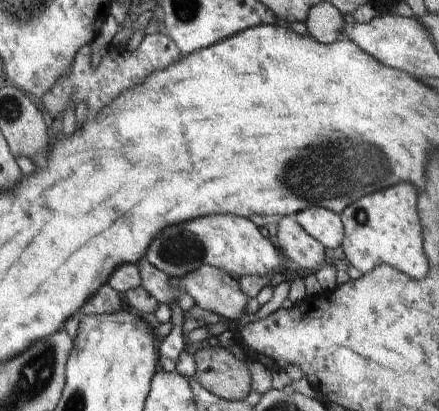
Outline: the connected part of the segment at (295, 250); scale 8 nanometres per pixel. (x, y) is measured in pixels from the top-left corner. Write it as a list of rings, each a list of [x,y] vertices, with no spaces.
[[[276,215],[272,218],[277,221],[277,239],[284,256],[307,271],[318,270],[323,262],[327,262],[324,245],[293,221],[292,216]]]

